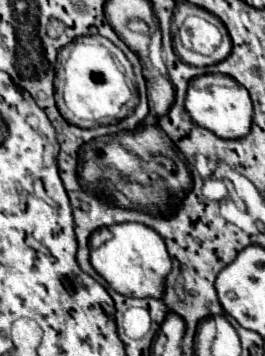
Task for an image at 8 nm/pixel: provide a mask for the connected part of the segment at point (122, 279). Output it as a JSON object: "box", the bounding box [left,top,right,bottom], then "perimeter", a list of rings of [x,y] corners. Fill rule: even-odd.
{"box":[90,222,172,298],"perimeter":[[[126,222],[110,228],[114,234],[110,242],[100,246],[100,250],[90,252],[90,262],[94,270],[120,294],[134,298],[158,298],[164,292],[164,278],[172,270],[172,260],[166,252],[166,244],[160,234],[144,224]]]}

